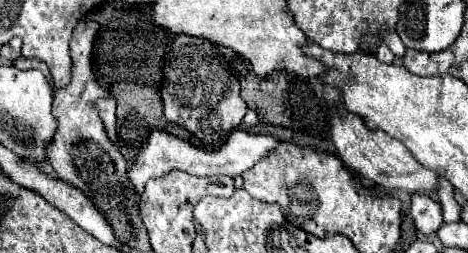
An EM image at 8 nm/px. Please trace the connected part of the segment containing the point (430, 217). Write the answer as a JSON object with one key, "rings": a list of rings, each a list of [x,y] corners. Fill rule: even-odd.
{"rings":[[[413,194],[411,196],[411,218],[419,232],[435,234],[443,224],[441,204],[427,194]]]}

